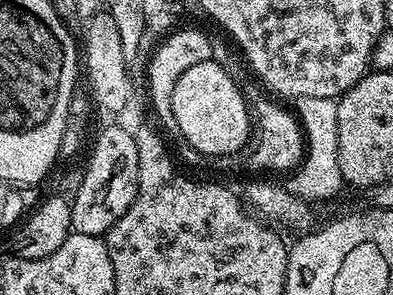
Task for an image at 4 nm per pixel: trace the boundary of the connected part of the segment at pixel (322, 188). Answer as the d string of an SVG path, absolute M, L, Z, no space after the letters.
M298 98L294 102L294 115L300 121L304 134L304 159L291 173L290 191L305 202L328 200L345 187L342 170L338 166L338 106L333 98Z

